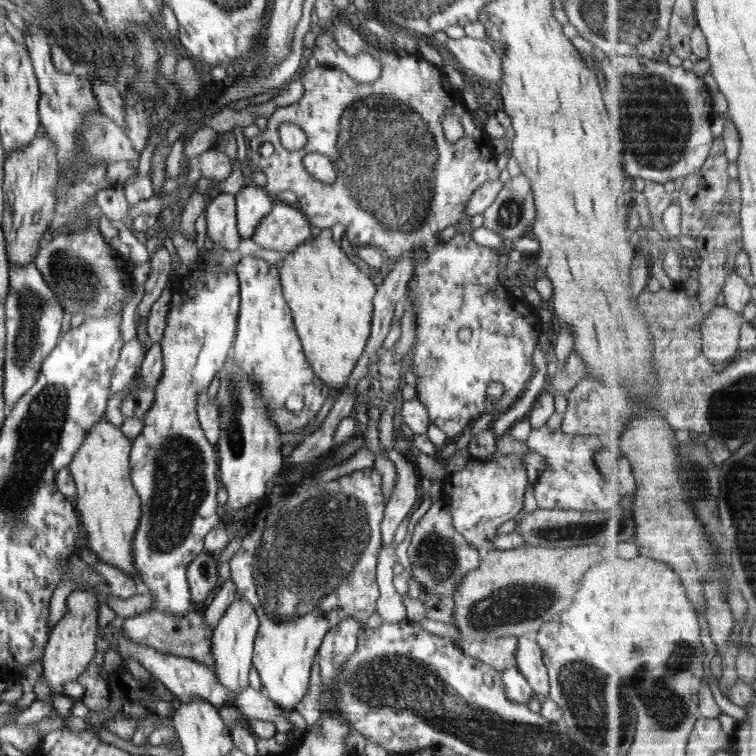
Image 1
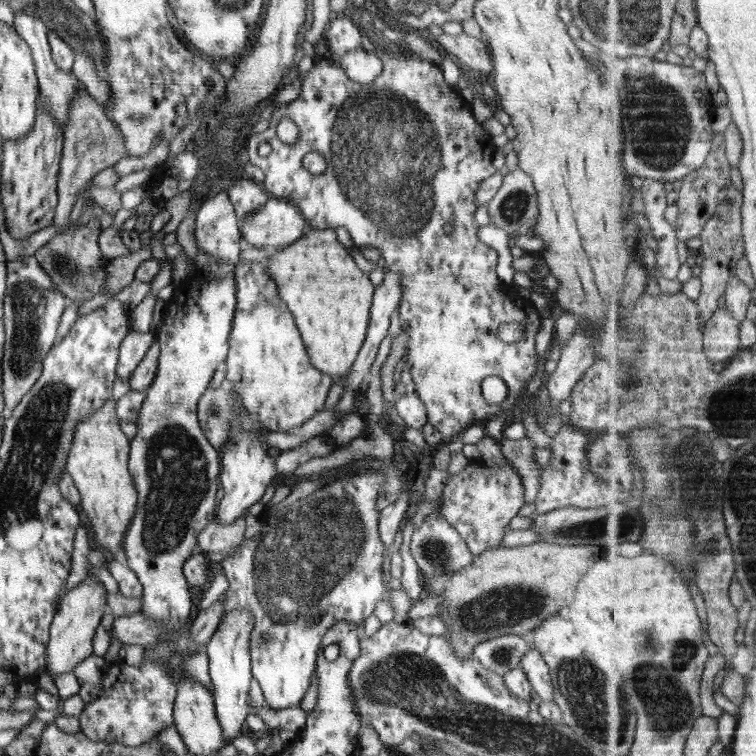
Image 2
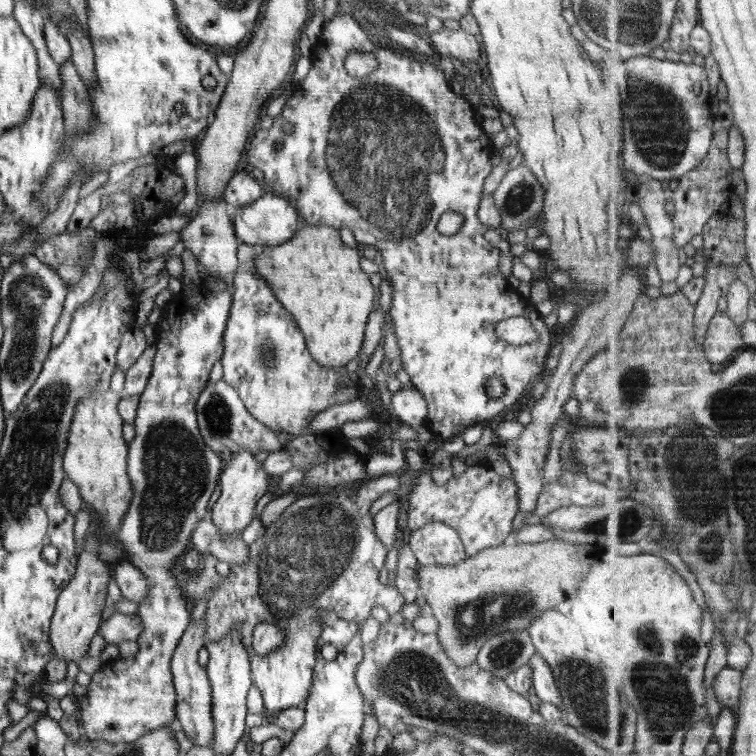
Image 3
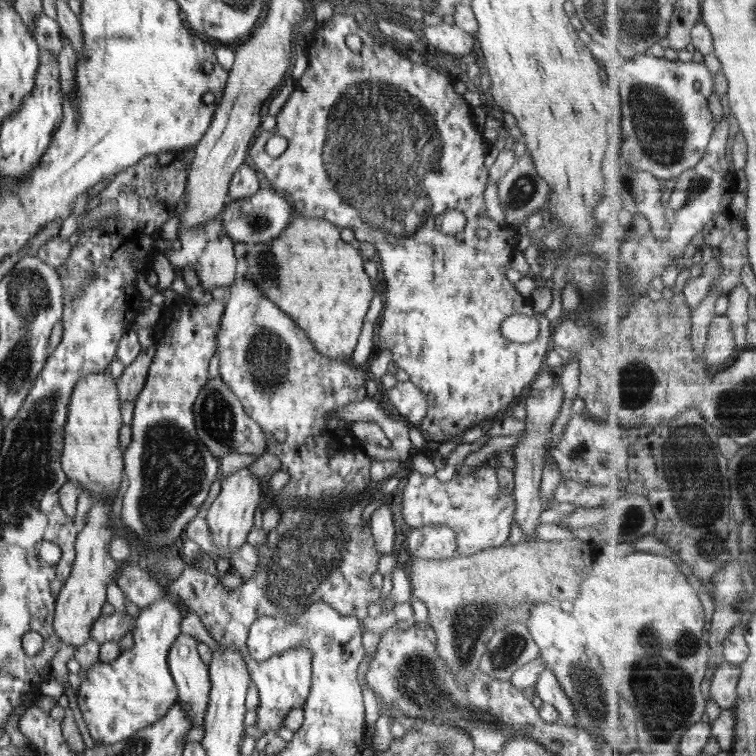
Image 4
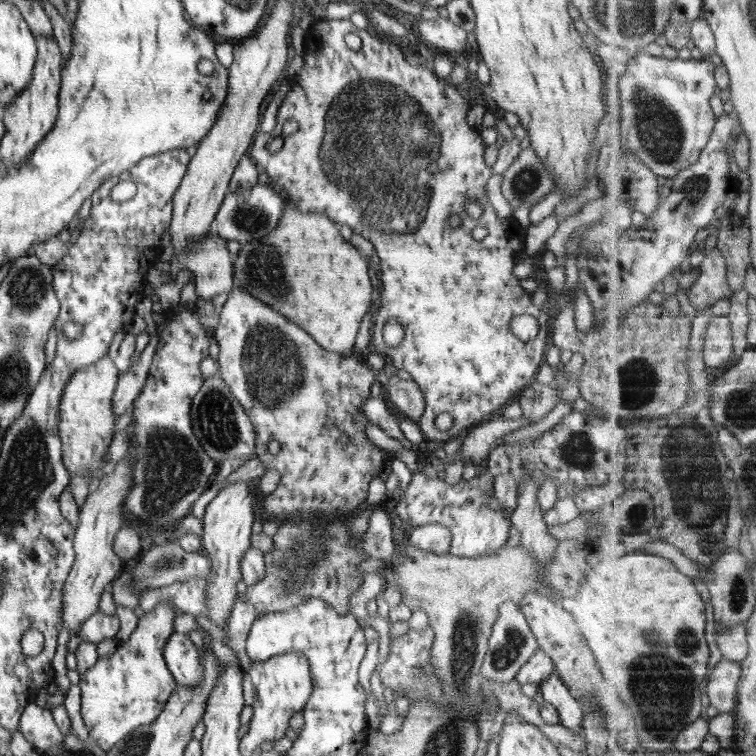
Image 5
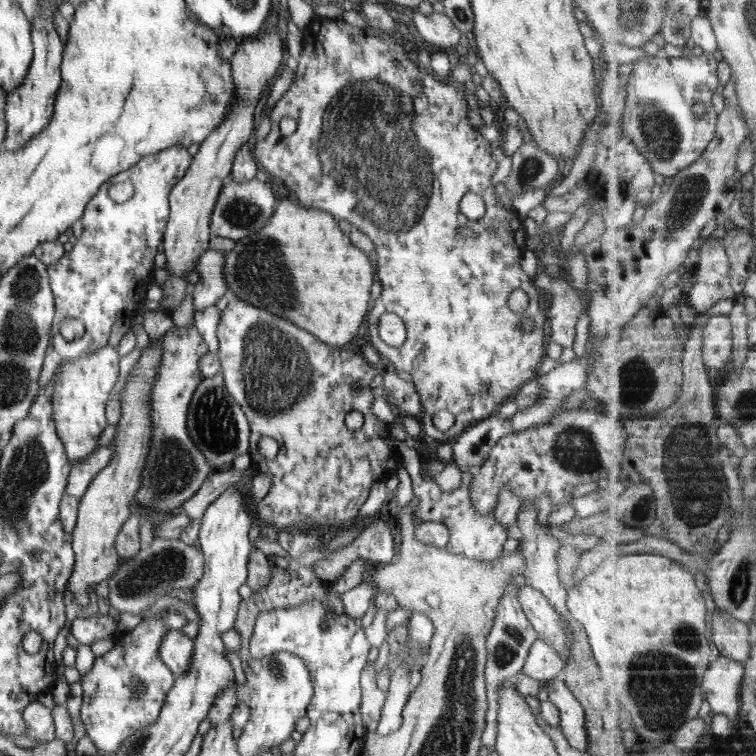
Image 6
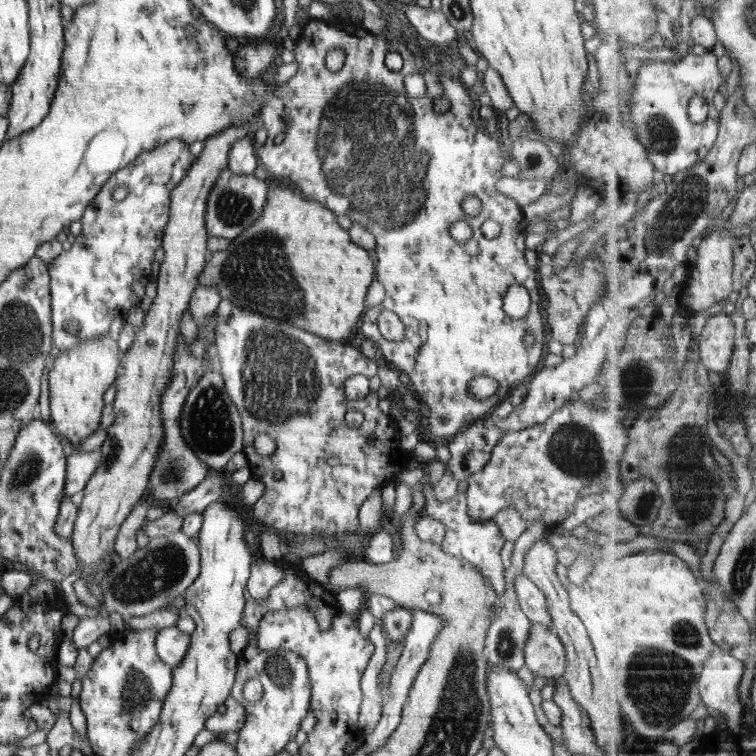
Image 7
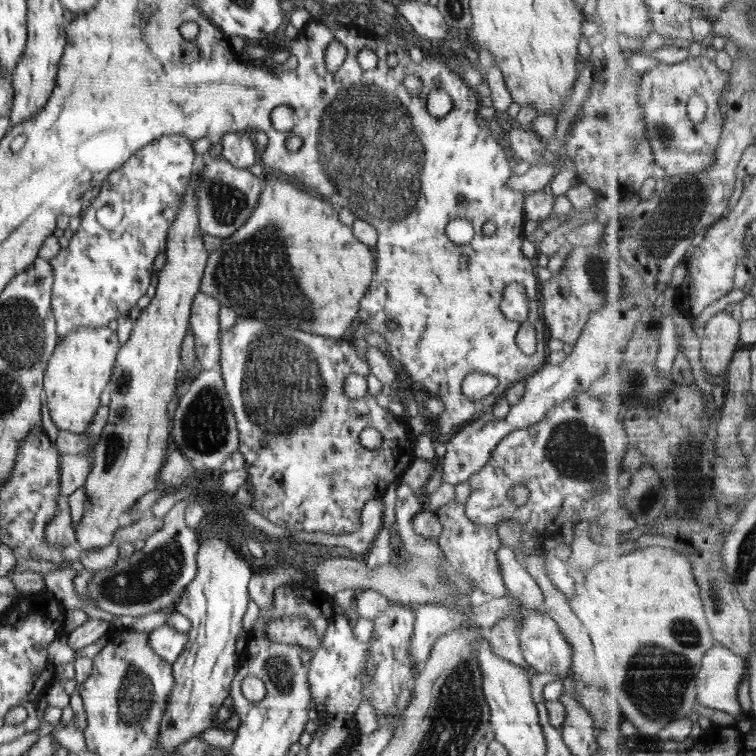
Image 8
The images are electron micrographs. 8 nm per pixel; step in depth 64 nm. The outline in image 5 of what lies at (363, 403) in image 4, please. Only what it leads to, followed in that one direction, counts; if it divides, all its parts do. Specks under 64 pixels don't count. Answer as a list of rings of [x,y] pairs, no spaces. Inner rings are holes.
[[[370,398],[361,406],[361,414],[365,414],[372,424],[379,426],[386,434],[400,441],[403,447],[413,449],[413,444],[404,437],[398,420],[390,413],[384,398]]]

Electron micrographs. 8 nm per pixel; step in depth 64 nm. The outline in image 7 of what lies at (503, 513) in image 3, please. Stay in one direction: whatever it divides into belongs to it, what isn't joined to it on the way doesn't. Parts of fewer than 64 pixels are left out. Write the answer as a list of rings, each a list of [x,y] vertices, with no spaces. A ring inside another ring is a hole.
[[[427,482],[423,485],[423,493],[426,501],[421,514],[439,520],[445,526],[446,534],[440,545],[442,551],[452,557],[468,560],[474,567],[478,567],[484,573],[484,576],[486,576],[490,587],[493,588],[496,595],[502,595],[506,586],[503,579],[505,567],[503,566],[501,550],[506,540],[501,534],[498,525],[492,519],[472,520],[468,516],[466,494],[457,492],[448,501],[436,501],[436,497],[433,494],[433,487],[434,485]]]

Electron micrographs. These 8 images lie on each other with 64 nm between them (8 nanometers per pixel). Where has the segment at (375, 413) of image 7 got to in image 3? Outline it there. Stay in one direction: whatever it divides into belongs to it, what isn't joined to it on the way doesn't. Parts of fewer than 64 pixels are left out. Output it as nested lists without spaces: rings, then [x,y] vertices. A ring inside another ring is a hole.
[[[255,267],[249,269],[238,269],[235,271],[233,279],[232,302],[230,314],[228,315],[226,332],[224,332],[223,355],[220,359],[223,370],[223,380],[227,382],[242,399],[247,411],[258,422],[270,428],[270,430],[278,432],[285,430],[294,436],[294,440],[284,448],[288,451],[288,456],[293,462],[294,468],[302,468],[308,464],[313,464],[302,482],[290,487],[287,492],[294,488],[304,488],[303,496],[315,494],[317,491],[337,487],[352,487],[355,484],[360,484],[365,481],[369,475],[366,472],[365,458],[362,458],[352,449],[348,451],[350,456],[340,456],[336,458],[336,462],[332,462],[330,466],[326,464],[330,454],[326,453],[330,449],[333,435],[331,434],[311,434],[309,431],[310,423],[313,418],[329,406],[347,401],[355,401],[358,399],[358,388],[361,385],[360,380],[348,380],[345,389],[340,390],[338,384],[342,382],[342,376],[346,374],[345,368],[328,368],[317,363],[308,350],[304,336],[299,330],[299,325],[293,319],[293,316],[288,312],[279,300],[276,300],[270,285],[255,272]]]

